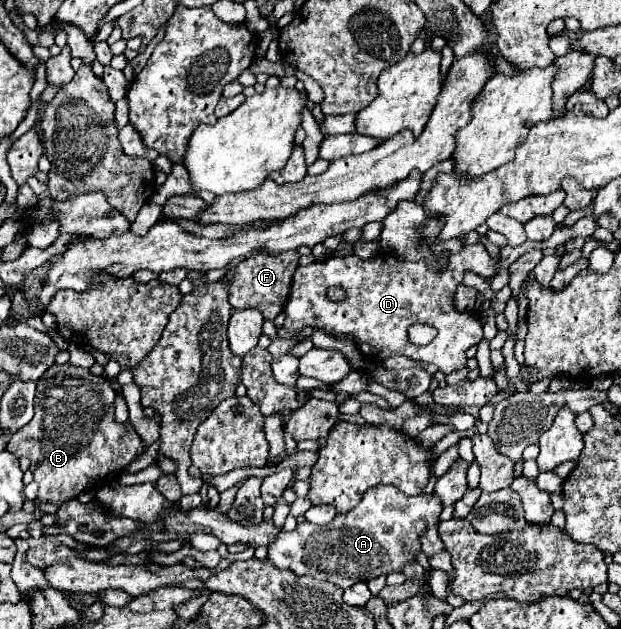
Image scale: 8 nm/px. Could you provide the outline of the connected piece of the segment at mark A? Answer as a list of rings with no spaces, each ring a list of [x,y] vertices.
[[[393,485],[371,487],[369,491],[365,491],[361,503],[353,511],[349,511],[345,515],[337,515],[327,525],[315,525],[315,523],[303,521],[291,533],[281,531],[277,535],[277,539],[267,545],[267,551],[269,551],[267,559],[281,569],[291,569],[297,575],[311,575],[313,579],[329,581],[329,583],[345,589],[357,581],[369,581],[371,577],[389,575],[393,571],[401,573],[407,563],[417,561],[415,557],[417,557],[417,553],[421,553],[421,533],[439,523],[441,511],[443,511],[441,499],[437,499],[435,493],[431,493],[431,495],[421,493],[417,497],[411,497],[411,495],[397,491],[397,487],[393,487]]]

